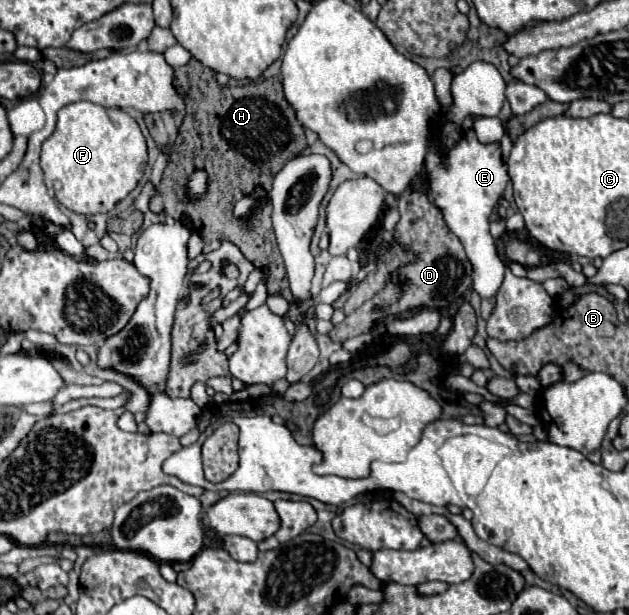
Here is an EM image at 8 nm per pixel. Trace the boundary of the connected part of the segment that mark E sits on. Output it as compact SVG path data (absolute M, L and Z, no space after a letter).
M475 130L463 132L461 140L443 152L429 150L425 158L427 170L427 198L443 214L445 226L461 240L465 252L473 264L473 290L481 298L493 298L503 282L505 264L497 254L495 240L489 232L489 214L503 198L509 181L507 162L503 162L501 144L481 144L475 136Z

